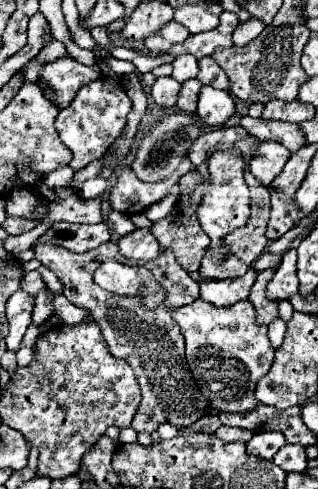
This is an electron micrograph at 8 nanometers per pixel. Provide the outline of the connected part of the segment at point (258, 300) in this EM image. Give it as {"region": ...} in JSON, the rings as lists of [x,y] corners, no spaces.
{"region":[[[265,269],[265,271],[261,271],[259,275],[257,275],[257,281],[255,281],[255,285],[253,285],[253,289],[251,289],[251,295],[249,295],[249,301],[253,303],[253,307],[255,307],[255,311],[257,311],[257,321],[259,323],[263,323],[263,325],[269,325],[279,313],[277,313],[277,303],[275,301],[269,301],[267,297],[265,297],[265,285],[267,285],[267,281],[273,277],[273,269]]]}

